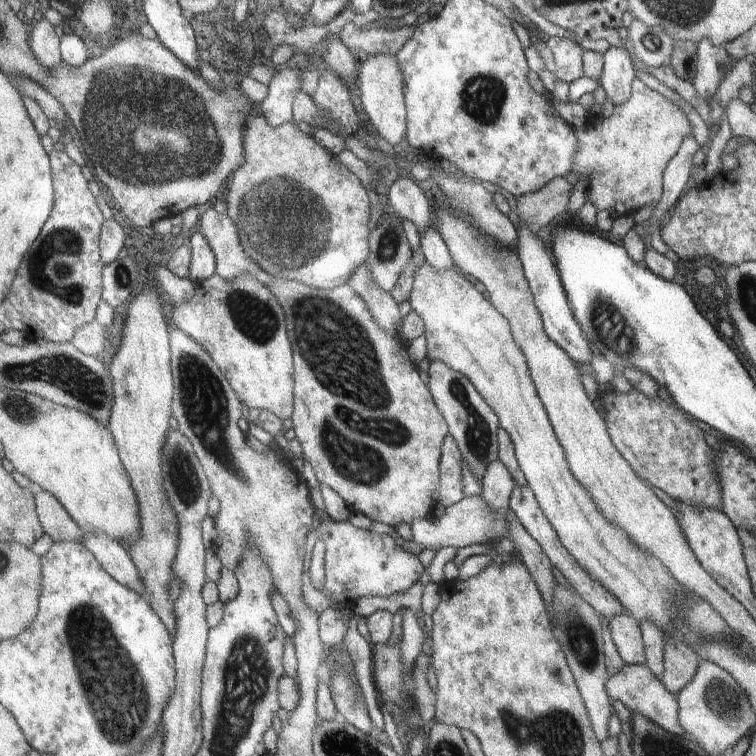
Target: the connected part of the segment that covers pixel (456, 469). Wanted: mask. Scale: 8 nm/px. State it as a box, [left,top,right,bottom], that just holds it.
[441,433,466,507]

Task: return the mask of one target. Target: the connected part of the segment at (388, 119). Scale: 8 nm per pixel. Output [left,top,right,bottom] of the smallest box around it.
[359,53,409,146]

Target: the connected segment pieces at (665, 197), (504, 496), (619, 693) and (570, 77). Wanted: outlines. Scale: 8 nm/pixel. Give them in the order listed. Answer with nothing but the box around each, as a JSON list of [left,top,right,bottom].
[[652,136,706,226],[483,460,518,510],[605,663,685,736],[545,37,585,84]]

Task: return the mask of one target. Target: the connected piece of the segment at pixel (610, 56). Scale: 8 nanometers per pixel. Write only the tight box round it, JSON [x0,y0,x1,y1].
[599,47,635,106]

